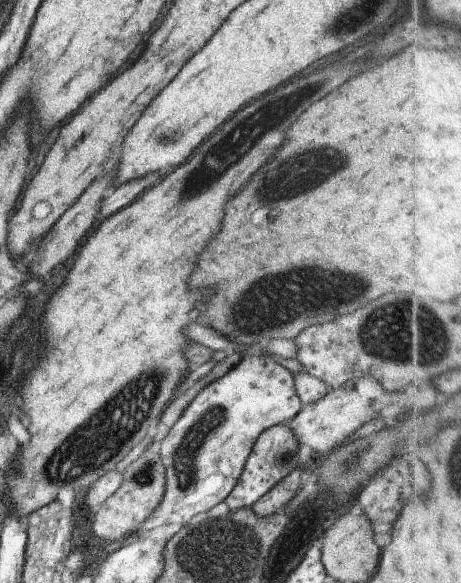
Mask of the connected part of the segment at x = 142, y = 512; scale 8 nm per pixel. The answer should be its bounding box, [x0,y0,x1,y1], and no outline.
[93,448,165,542]

